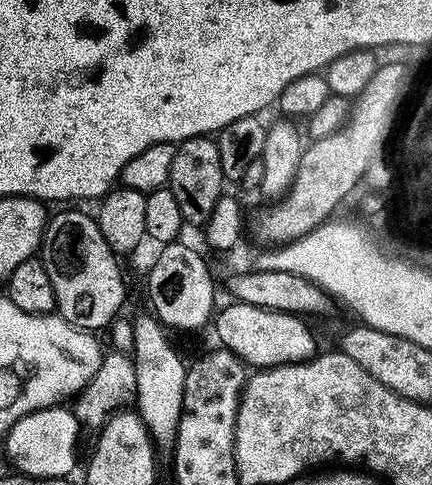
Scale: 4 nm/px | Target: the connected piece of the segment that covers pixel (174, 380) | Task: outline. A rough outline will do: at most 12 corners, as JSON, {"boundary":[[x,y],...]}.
{"boundary":[[131,319],[135,409],[175,447],[188,366],[163,322]]}

